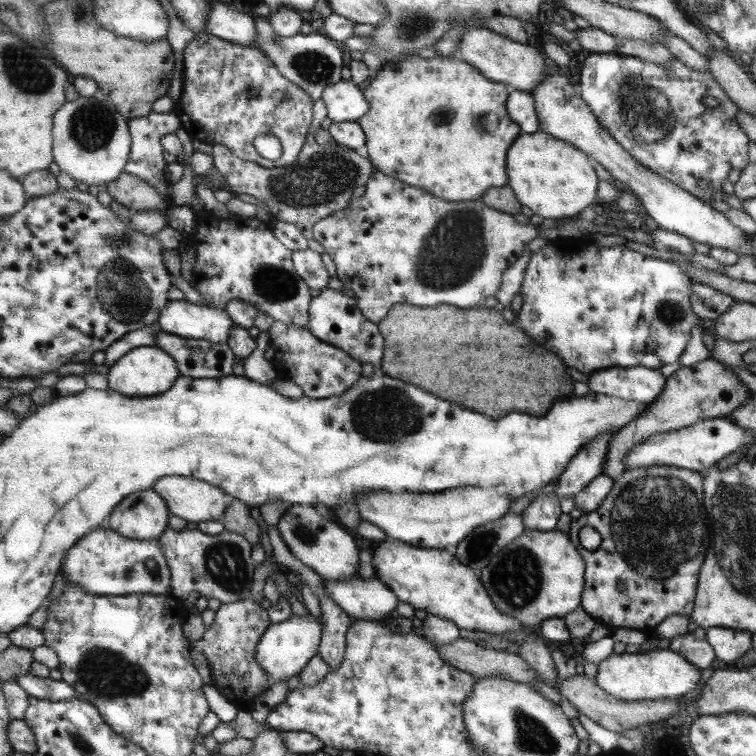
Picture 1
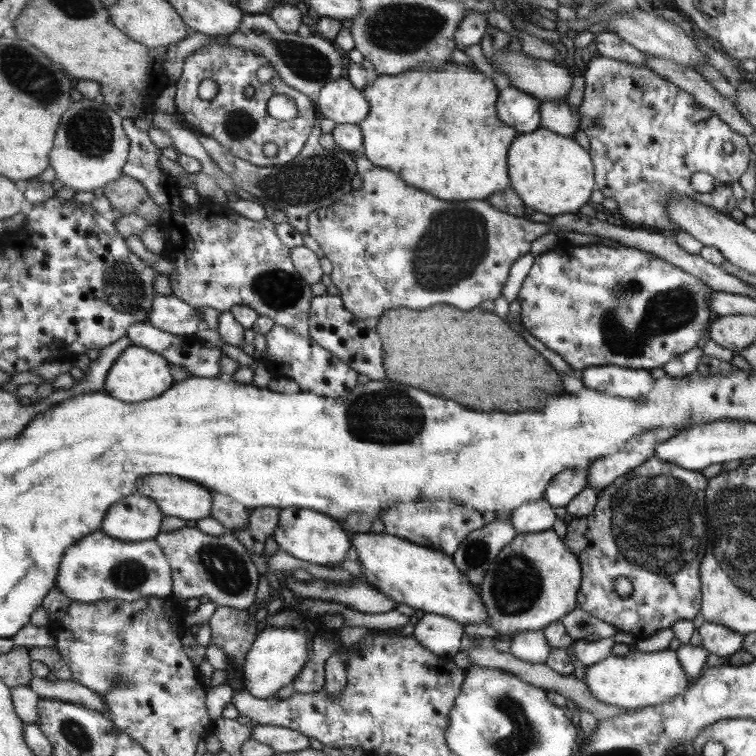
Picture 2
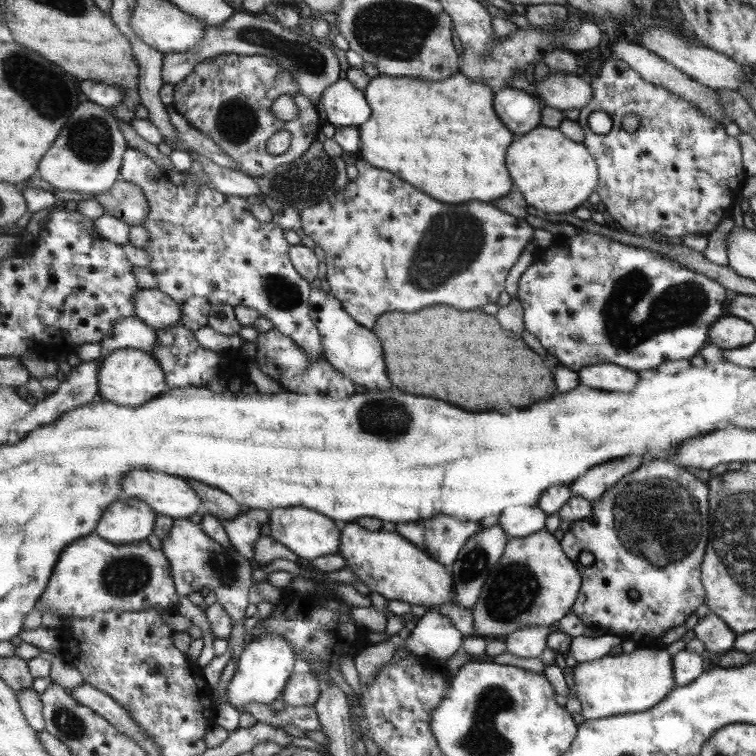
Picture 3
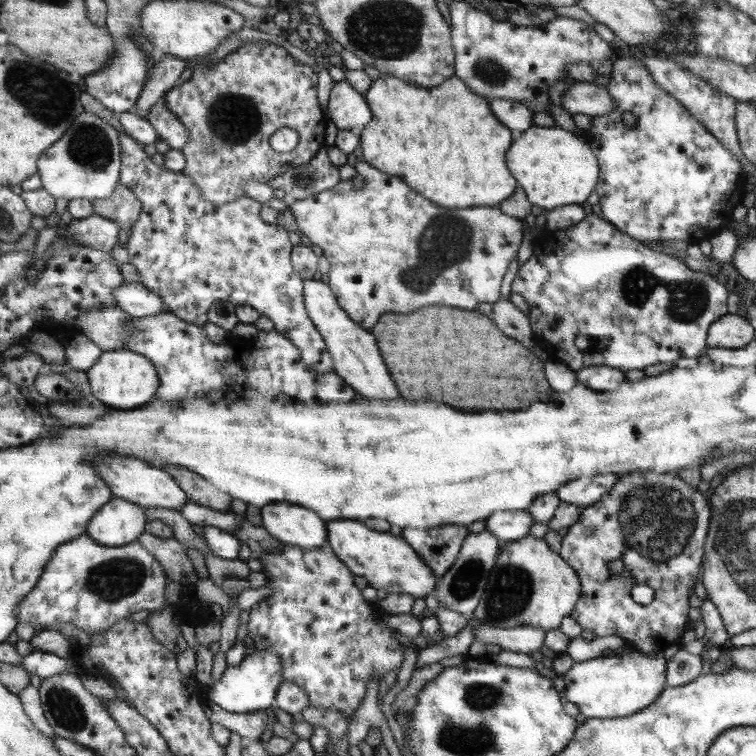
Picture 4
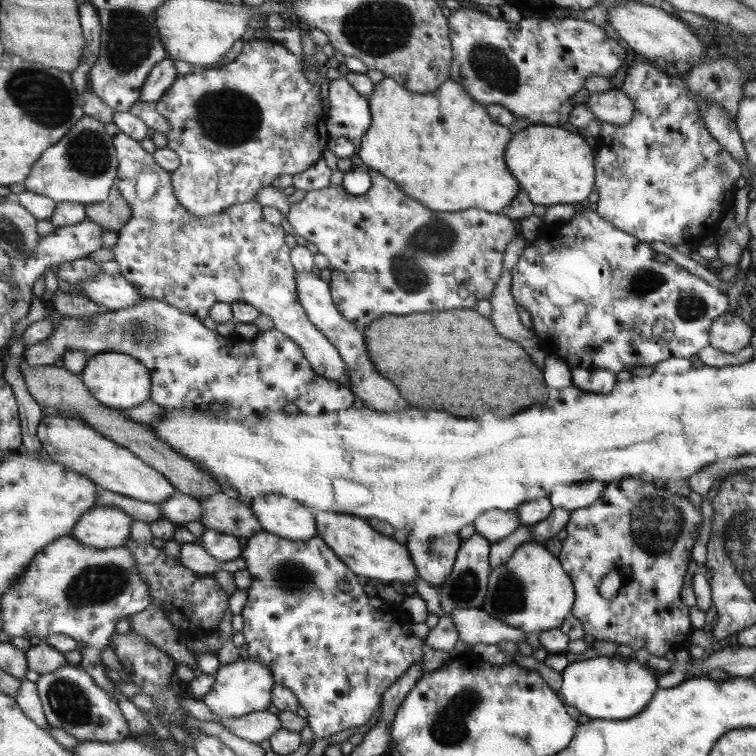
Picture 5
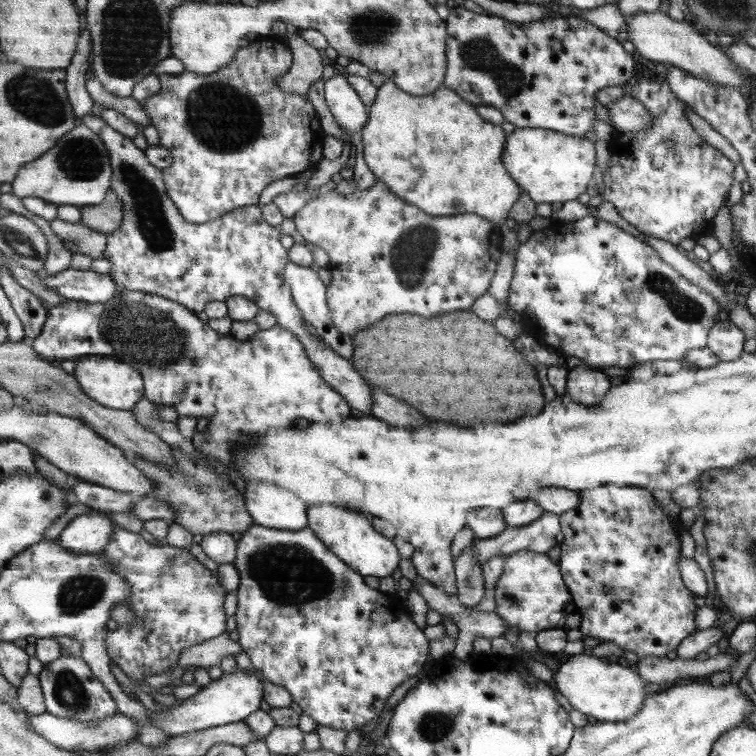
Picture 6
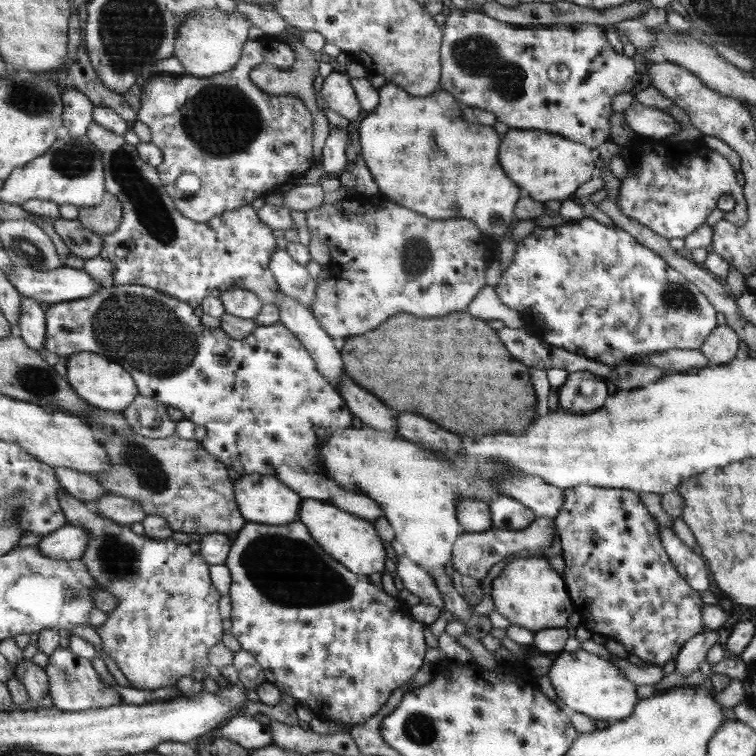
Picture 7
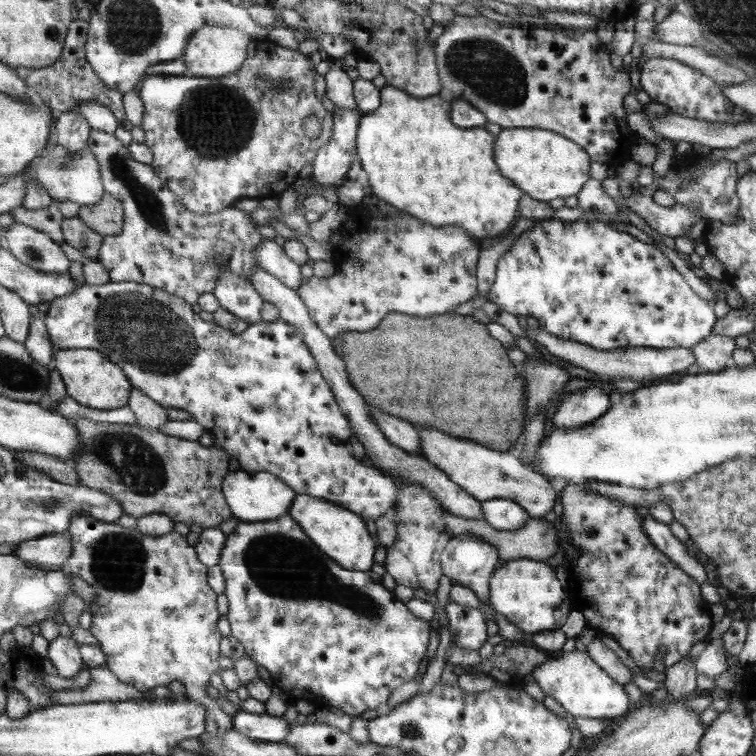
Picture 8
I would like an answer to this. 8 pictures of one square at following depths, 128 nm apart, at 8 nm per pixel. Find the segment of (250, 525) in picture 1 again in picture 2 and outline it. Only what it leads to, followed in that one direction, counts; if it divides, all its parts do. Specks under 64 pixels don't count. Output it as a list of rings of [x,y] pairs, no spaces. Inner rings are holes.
[[[215,491],[213,493],[213,504],[211,505],[209,516],[232,532],[233,530],[245,528],[249,511],[240,502]]]

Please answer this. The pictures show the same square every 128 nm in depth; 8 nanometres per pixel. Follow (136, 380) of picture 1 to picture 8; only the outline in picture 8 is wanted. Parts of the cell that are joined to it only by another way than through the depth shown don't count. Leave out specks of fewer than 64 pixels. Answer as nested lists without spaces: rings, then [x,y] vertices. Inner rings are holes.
[[[59,349],[54,354],[51,368],[55,368],[55,372],[59,373],[65,394],[77,404],[93,410],[111,410],[127,404],[127,394],[131,390],[129,379],[116,363],[111,363],[97,350]]]

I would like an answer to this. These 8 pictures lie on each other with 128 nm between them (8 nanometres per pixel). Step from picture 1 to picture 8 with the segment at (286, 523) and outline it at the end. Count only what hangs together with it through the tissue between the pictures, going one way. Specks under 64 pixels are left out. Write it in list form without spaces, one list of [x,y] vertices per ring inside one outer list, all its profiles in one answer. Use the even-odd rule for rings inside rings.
[[[237,470],[228,472],[222,481],[222,493],[227,506],[237,522],[267,522],[287,513],[293,504],[295,492],[282,479],[267,471],[250,472]]]

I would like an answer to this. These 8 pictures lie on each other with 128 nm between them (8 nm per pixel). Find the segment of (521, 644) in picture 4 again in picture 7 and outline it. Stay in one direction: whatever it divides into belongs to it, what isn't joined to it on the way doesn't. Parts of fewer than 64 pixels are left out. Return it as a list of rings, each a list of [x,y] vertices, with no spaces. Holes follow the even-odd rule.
[[[397,556],[395,564],[397,566],[395,573],[401,579],[404,590],[407,590],[411,595],[417,596],[422,604],[437,609],[444,608],[442,597],[437,591],[432,576],[429,576],[427,572],[424,572],[404,556]]]

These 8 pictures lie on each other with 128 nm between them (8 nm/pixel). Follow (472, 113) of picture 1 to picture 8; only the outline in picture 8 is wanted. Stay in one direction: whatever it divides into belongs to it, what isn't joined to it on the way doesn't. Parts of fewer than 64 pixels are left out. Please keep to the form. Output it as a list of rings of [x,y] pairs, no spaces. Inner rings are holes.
[[[385,86],[380,90],[379,107],[373,112],[365,114],[359,120],[358,158],[361,169],[366,172],[367,182],[375,197],[385,201],[387,204],[391,204],[391,206],[395,206],[399,211],[415,216],[419,221],[423,220],[423,222],[427,222],[433,227],[459,226],[466,230],[468,235],[477,239],[497,237],[499,232],[505,231],[505,228],[509,226],[509,222],[513,220],[513,216],[518,210],[517,200],[521,196],[521,190],[515,188],[511,184],[511,180],[507,180],[507,178],[503,178],[499,174],[498,165],[494,162],[493,136],[489,132],[485,132],[483,127],[471,128],[471,130],[457,128],[450,119],[450,111],[450,102],[438,95],[427,98],[415,98],[397,87]]]

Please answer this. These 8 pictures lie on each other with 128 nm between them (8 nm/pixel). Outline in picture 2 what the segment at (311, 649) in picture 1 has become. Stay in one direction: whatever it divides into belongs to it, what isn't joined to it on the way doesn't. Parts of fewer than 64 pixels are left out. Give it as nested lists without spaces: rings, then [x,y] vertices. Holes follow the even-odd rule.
[[[267,626],[260,630],[258,638],[246,654],[246,661],[241,664],[242,689],[251,694],[251,697],[259,700],[275,697],[282,686],[287,686],[287,684],[291,684],[295,680],[307,659],[307,638],[305,634],[301,634],[301,632],[297,632],[293,628]]]

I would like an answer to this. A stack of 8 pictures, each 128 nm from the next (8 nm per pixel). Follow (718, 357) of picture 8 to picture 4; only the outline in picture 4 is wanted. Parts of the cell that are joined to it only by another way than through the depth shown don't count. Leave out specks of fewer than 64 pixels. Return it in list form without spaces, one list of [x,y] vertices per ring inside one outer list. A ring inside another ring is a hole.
[[[724,314],[707,331],[709,348],[743,348],[753,340],[754,327],[737,314]]]

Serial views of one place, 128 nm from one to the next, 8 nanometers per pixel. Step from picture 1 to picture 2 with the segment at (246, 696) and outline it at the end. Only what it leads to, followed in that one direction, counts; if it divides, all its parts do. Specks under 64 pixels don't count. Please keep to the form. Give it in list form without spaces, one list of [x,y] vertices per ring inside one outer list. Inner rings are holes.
[[[216,606],[211,618],[210,642],[221,648],[226,658],[233,658],[233,664],[237,668],[246,661],[246,654],[254,643],[255,618],[245,610],[233,610],[227,606]]]

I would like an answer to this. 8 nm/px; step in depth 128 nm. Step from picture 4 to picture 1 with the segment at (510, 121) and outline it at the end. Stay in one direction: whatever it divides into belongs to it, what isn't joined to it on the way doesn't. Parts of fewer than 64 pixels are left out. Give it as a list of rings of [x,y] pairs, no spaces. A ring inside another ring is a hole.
[[[511,89],[506,101],[506,114],[525,134],[538,131],[538,119],[534,110],[534,98],[527,92]]]

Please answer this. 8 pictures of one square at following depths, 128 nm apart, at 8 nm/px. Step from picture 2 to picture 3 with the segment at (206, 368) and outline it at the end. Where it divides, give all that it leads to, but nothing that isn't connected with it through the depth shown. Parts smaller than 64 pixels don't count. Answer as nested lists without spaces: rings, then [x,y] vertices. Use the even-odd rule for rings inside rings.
[[[131,316],[115,320],[111,334],[101,338],[99,346],[101,355],[109,355],[112,350],[134,348],[151,353],[155,342],[154,328],[149,328],[141,319]]]

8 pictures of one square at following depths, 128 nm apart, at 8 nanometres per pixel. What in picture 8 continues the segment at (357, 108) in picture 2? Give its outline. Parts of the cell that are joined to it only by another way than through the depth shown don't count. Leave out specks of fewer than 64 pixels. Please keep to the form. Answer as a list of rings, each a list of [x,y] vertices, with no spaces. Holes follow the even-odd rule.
[[[331,61],[325,77],[325,95],[337,109],[352,110],[357,106],[351,94],[351,80],[343,70],[337,68],[337,61]]]

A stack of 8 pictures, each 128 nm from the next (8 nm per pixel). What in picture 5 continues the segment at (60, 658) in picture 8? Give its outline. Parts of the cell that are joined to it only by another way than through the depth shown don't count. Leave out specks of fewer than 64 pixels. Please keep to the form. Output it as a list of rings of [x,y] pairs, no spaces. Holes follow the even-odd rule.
[[[80,665],[59,666],[51,672],[39,674],[34,683],[49,726],[67,732],[79,742],[121,742],[129,738],[129,723],[118,706]]]

